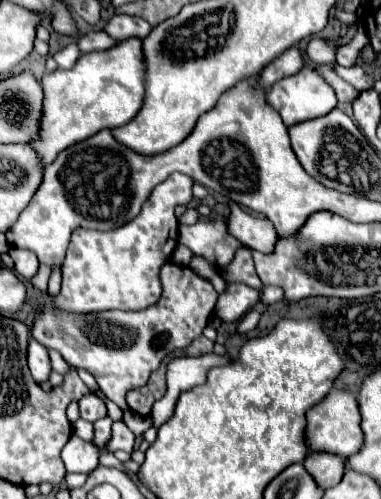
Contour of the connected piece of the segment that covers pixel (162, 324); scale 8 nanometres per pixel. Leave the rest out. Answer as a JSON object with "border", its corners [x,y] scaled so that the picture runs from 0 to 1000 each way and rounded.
{"border":[[[438,525],[423,537],[423,569],[428,593],[417,609],[360,625],[286,621],[218,633],[171,633],[118,609],[118,621],[92,641],[81,669],[118,697],[150,701],[186,733],[234,741],[270,790],[318,822],[333,822],[328,786],[339,778],[375,774],[391,749],[417,737],[438,705],[496,693],[543,653],[570,605],[559,569],[517,553],[496,533]]]}

